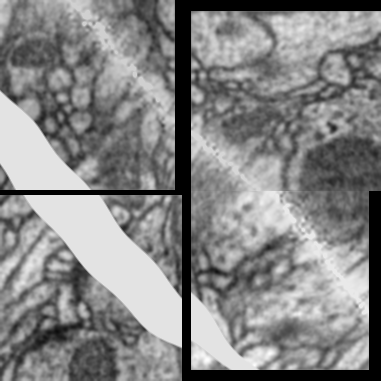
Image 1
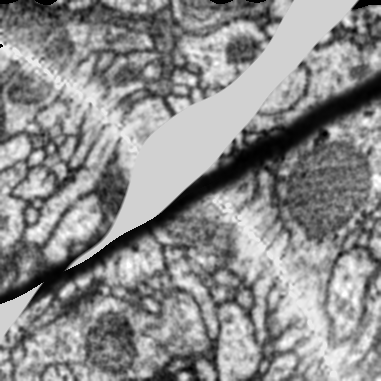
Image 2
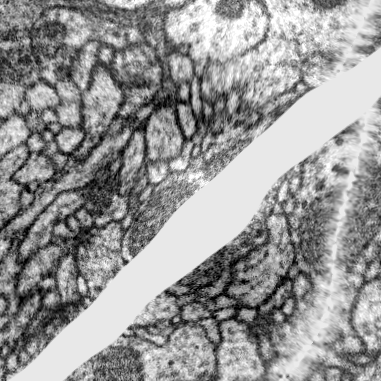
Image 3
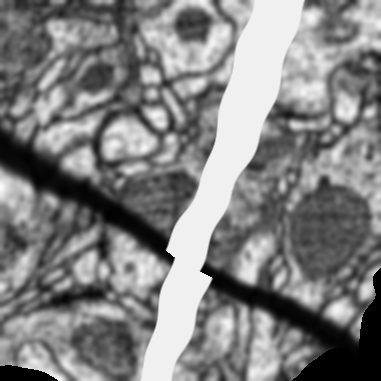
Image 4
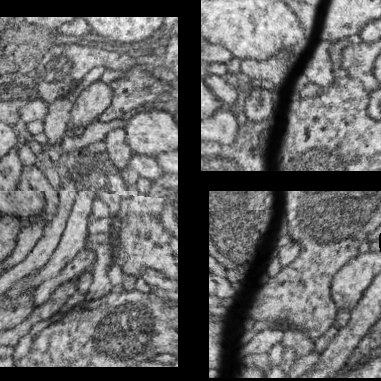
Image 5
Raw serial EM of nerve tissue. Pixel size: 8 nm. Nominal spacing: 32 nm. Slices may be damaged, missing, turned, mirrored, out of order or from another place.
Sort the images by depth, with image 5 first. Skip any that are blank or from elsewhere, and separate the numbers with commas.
5, 1, 3, 2, 4

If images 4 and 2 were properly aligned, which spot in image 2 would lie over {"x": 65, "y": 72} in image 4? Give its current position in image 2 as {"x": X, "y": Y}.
{"x": 92, "y": 75}

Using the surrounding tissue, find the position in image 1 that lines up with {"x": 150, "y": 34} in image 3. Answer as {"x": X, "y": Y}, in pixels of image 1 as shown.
{"x": 144, "y": 9}

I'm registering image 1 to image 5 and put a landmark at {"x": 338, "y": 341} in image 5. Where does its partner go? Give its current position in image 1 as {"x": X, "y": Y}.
{"x": 354, "y": 351}

